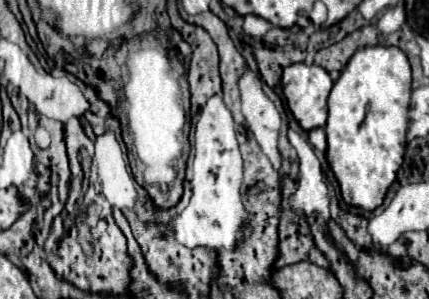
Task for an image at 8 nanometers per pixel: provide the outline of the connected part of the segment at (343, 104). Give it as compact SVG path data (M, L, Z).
M371 46L357 50L351 62L341 72L339 80L333 84L329 94L329 118L327 118L327 162L341 186L341 196L347 204L375 210L383 204L387 188L393 184L397 170L403 164L405 154L405 132L407 132L407 112L411 100L411 66L403 50L395 46Z

